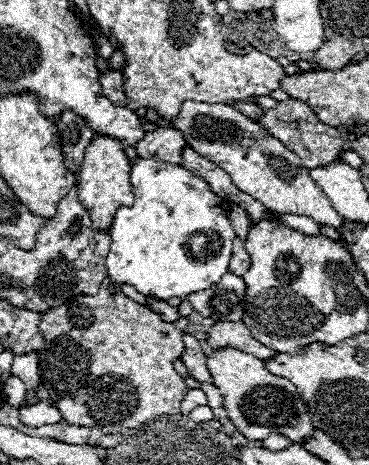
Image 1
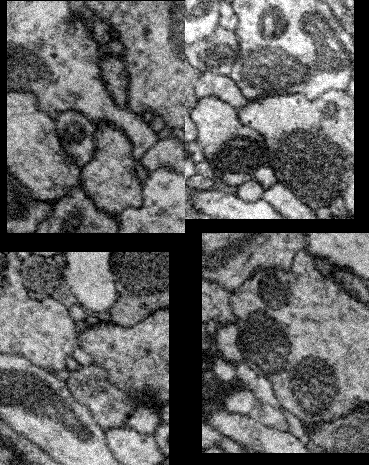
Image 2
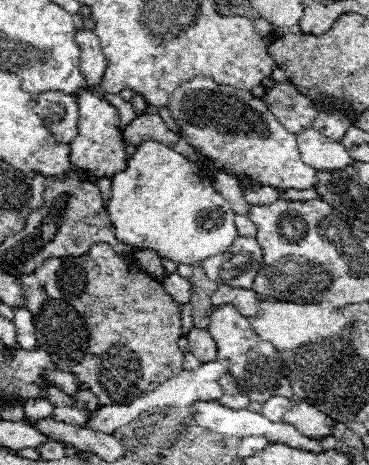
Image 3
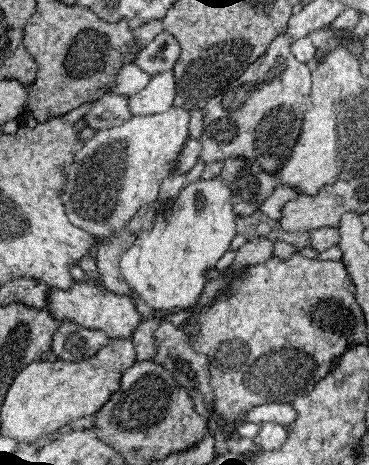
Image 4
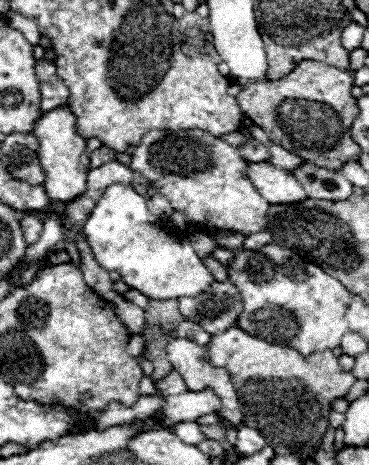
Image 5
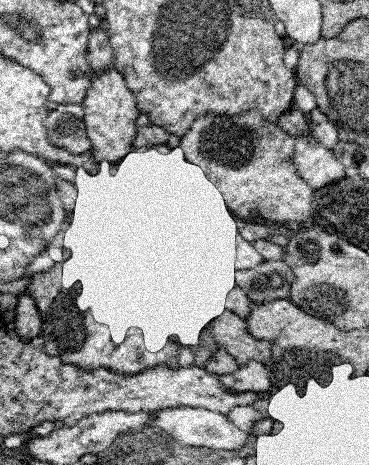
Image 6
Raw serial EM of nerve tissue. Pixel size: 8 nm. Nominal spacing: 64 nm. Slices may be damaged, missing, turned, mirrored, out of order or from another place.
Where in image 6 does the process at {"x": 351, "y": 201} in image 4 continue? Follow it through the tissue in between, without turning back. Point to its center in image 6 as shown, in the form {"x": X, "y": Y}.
{"x": 232, "y": 334}

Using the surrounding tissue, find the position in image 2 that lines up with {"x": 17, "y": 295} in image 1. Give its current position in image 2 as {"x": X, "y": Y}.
{"x": 212, "y": 274}

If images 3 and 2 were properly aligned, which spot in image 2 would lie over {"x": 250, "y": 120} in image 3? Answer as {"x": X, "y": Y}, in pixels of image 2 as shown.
{"x": 58, "y": 407}

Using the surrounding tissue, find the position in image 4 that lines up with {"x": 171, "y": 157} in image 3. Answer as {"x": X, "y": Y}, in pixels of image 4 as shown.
{"x": 138, "y": 245}

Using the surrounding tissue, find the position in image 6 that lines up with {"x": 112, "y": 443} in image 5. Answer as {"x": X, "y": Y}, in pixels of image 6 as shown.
{"x": 152, "y": 419}

